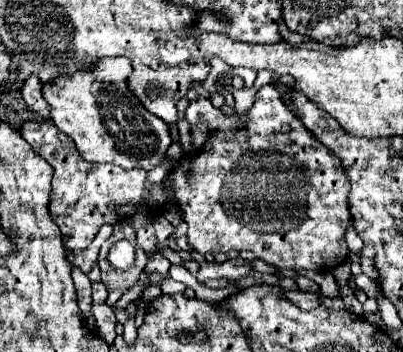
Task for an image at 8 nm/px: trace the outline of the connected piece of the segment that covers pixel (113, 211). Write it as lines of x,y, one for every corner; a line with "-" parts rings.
27,121
19,131
29,141
33,151
47,159
55,169
49,211
53,221
61,229
65,249
85,249
97,235
99,227
105,223
115,225
119,221
131,219
139,211
145,211
147,215
161,215
167,209
165,183
149,183
147,171
143,169
123,171
111,163
87,163
85,159
81,159
71,137
55,129
53,121

